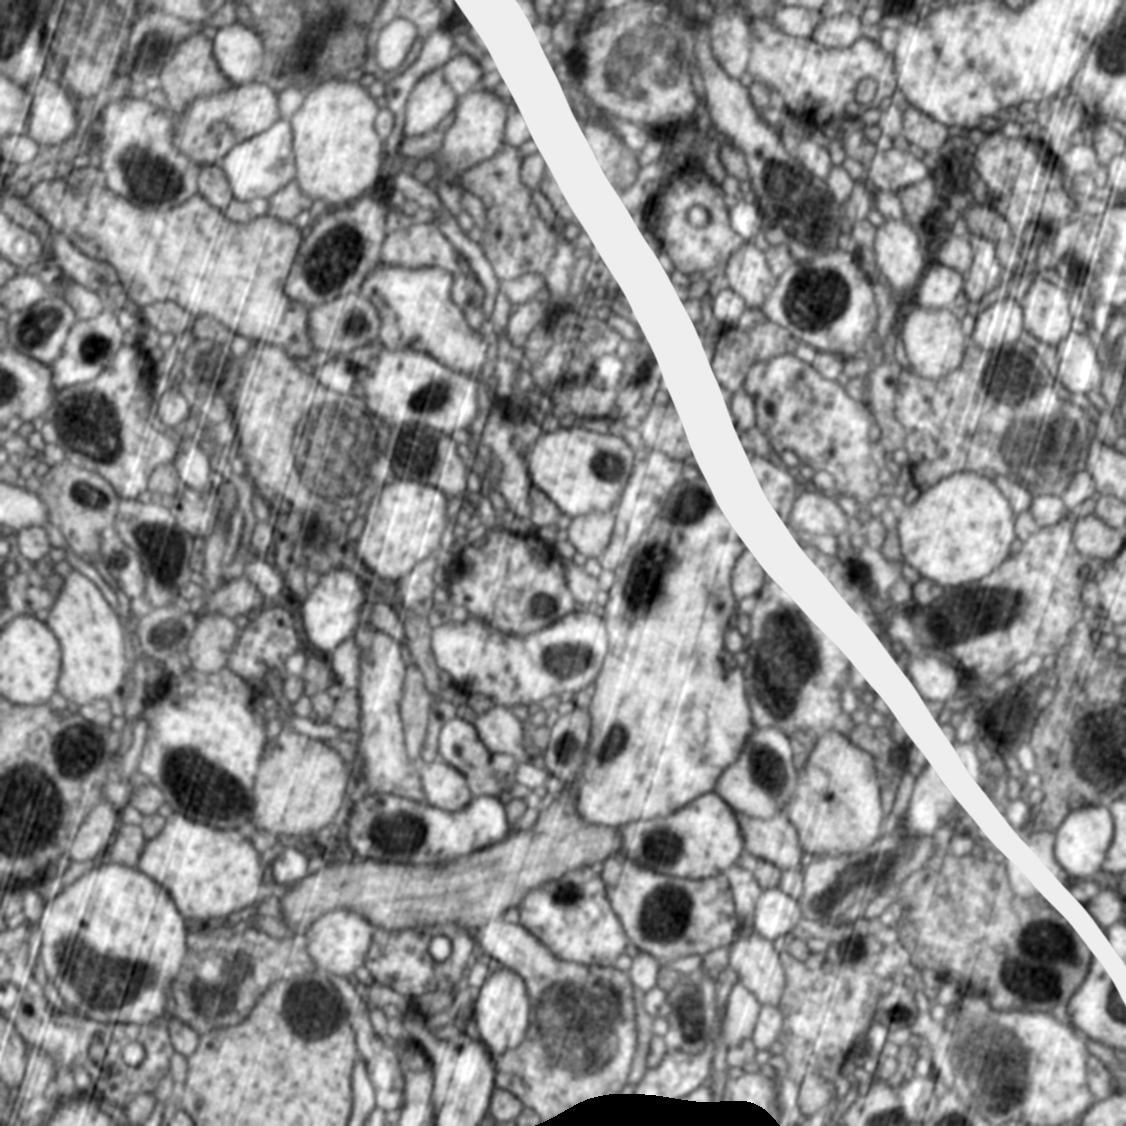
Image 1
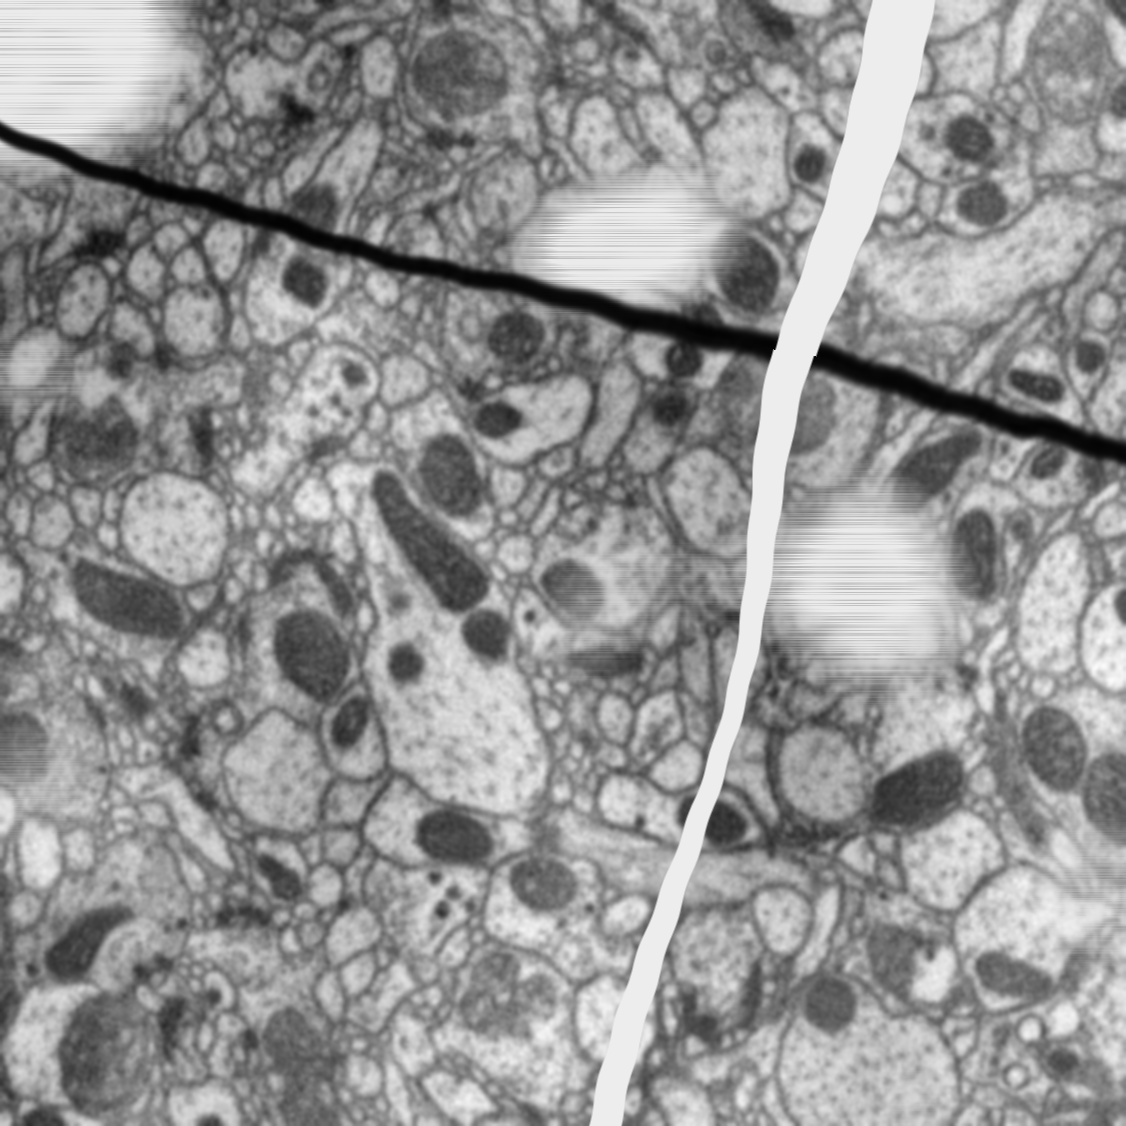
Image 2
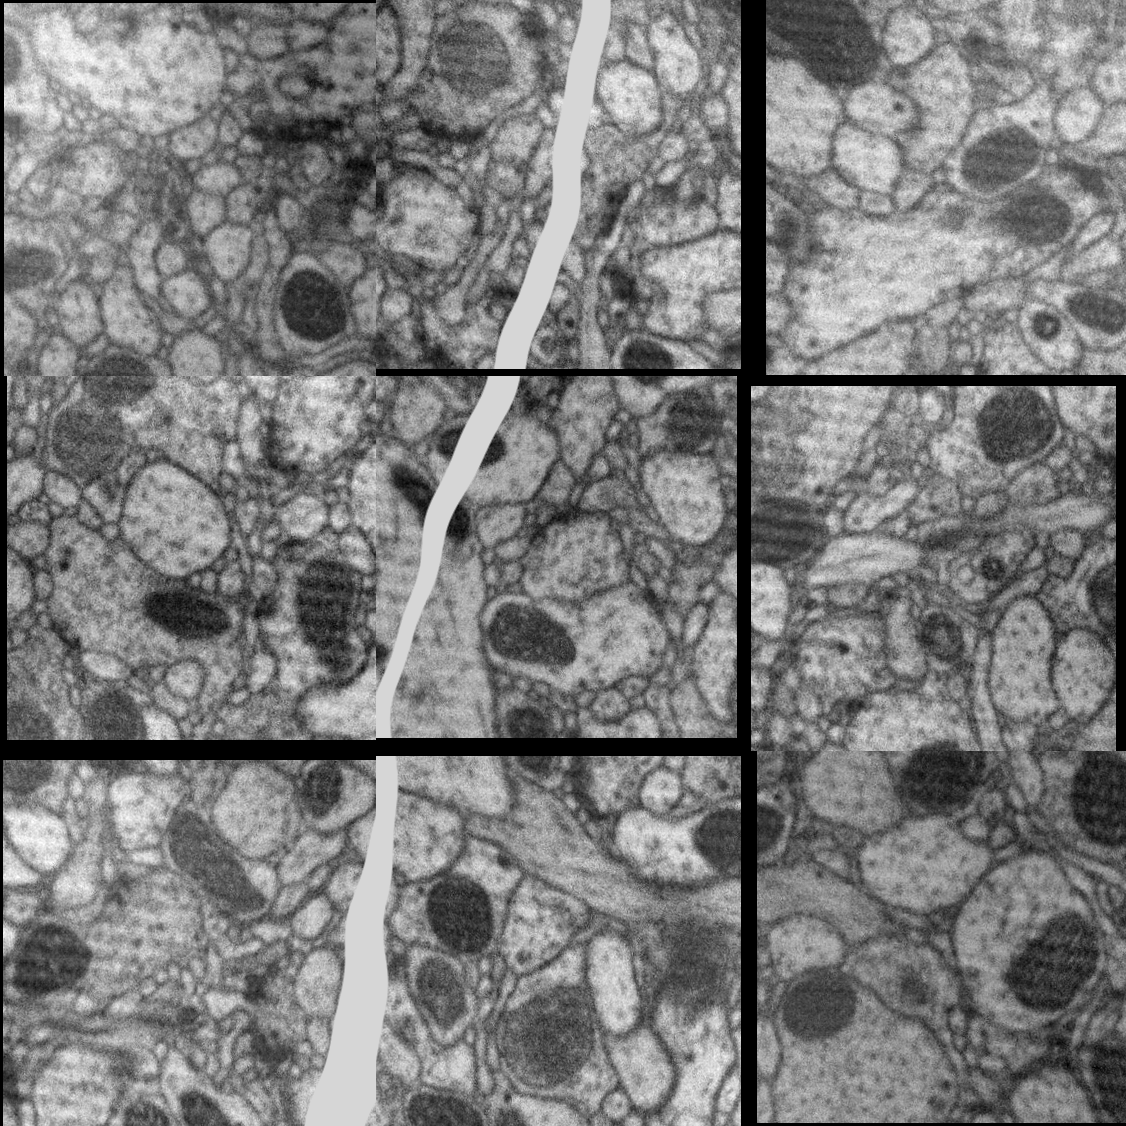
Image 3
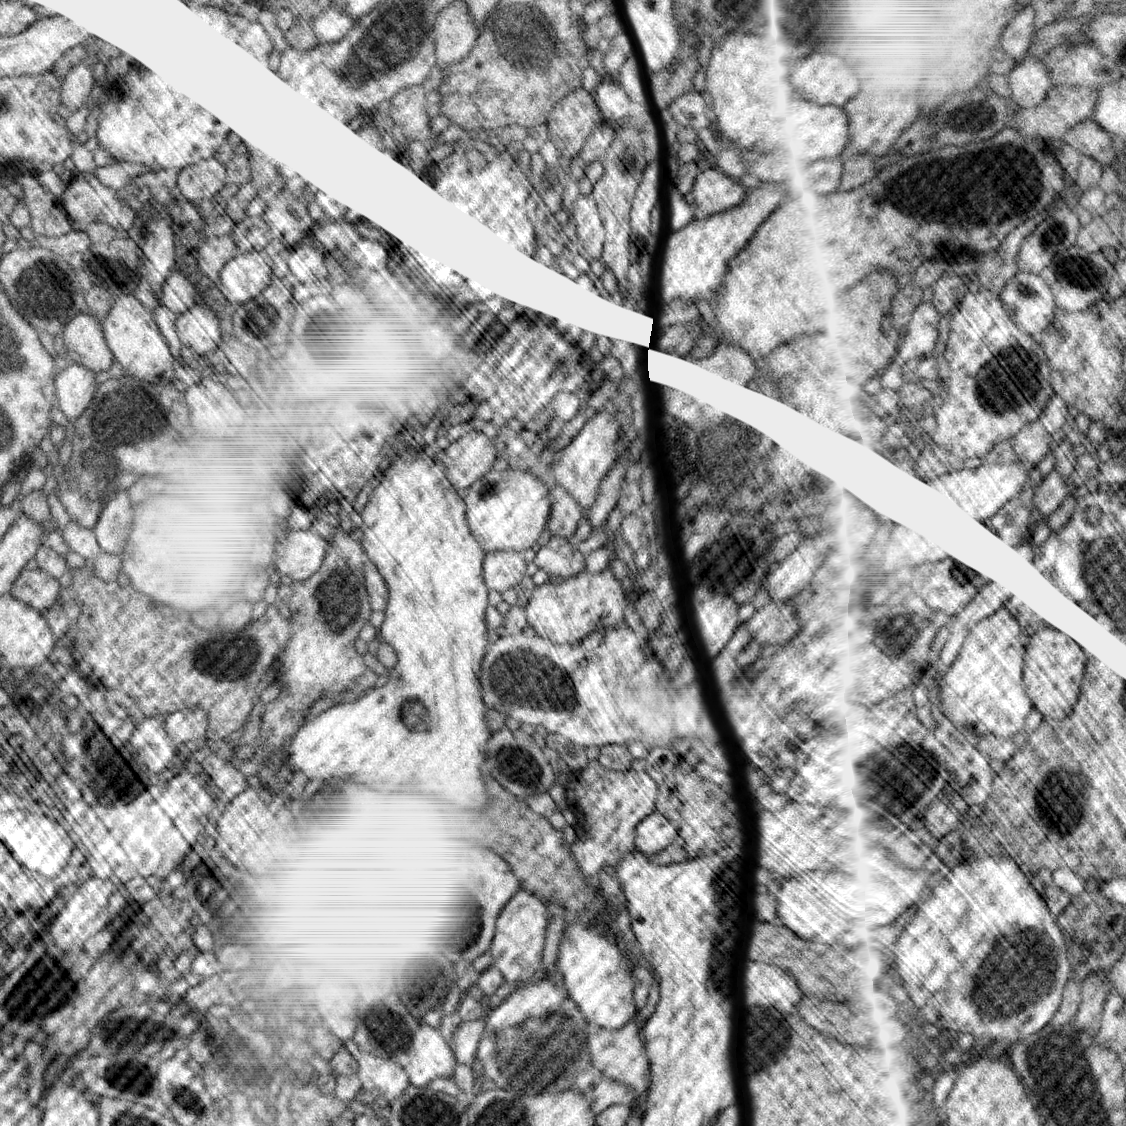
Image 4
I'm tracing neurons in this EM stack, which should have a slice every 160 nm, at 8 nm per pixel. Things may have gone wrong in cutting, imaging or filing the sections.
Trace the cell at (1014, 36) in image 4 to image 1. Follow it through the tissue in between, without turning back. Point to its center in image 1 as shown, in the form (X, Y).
(138, 148)

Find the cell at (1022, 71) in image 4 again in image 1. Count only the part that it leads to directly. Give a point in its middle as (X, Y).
(54, 118)

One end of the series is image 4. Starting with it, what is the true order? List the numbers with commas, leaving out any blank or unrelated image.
4, 3, 1, 2

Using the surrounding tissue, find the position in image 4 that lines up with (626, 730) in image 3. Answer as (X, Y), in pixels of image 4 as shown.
(632, 789)

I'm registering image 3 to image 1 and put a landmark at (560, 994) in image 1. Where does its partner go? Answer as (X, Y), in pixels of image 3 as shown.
(566, 997)

